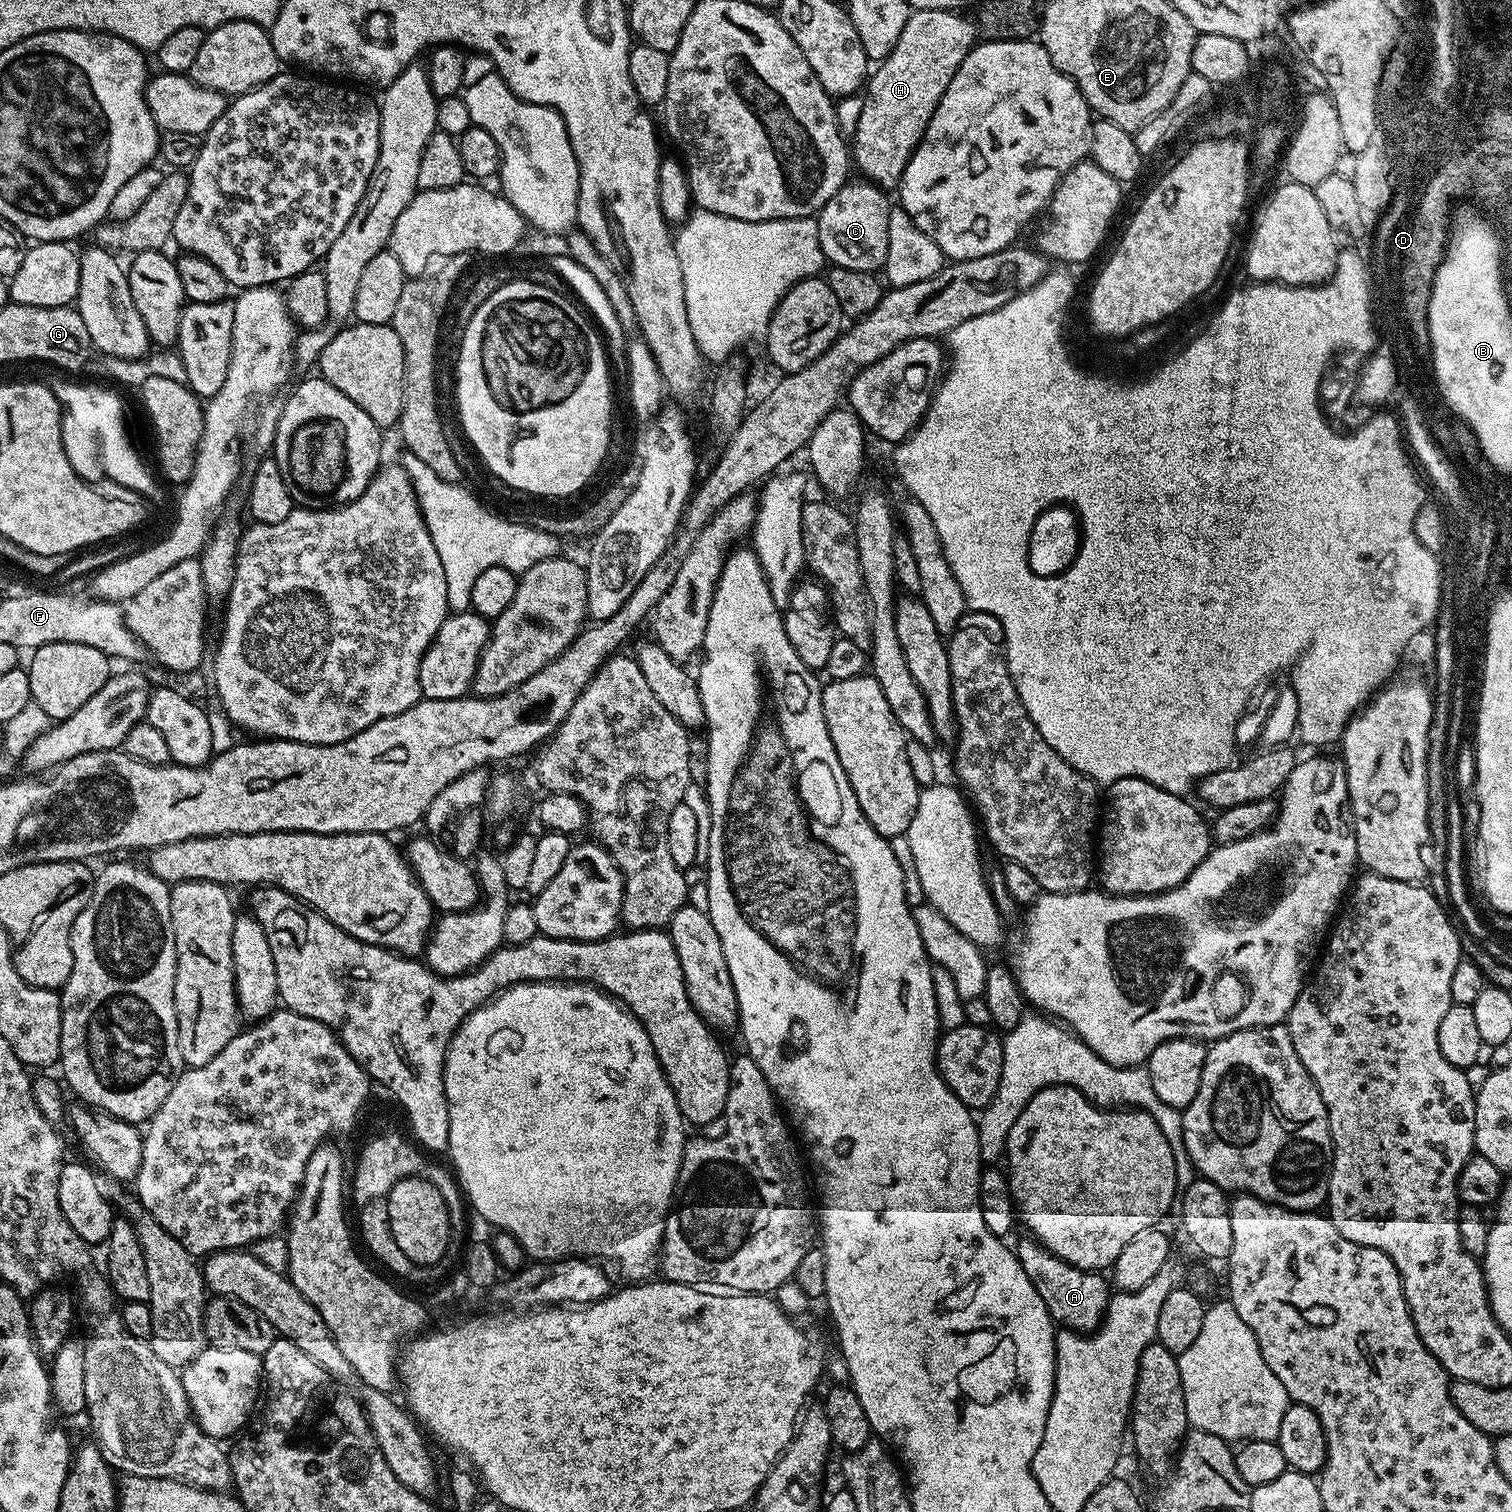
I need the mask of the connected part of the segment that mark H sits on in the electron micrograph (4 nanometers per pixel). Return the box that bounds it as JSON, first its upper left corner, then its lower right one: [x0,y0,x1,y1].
[850,8,977,190]

